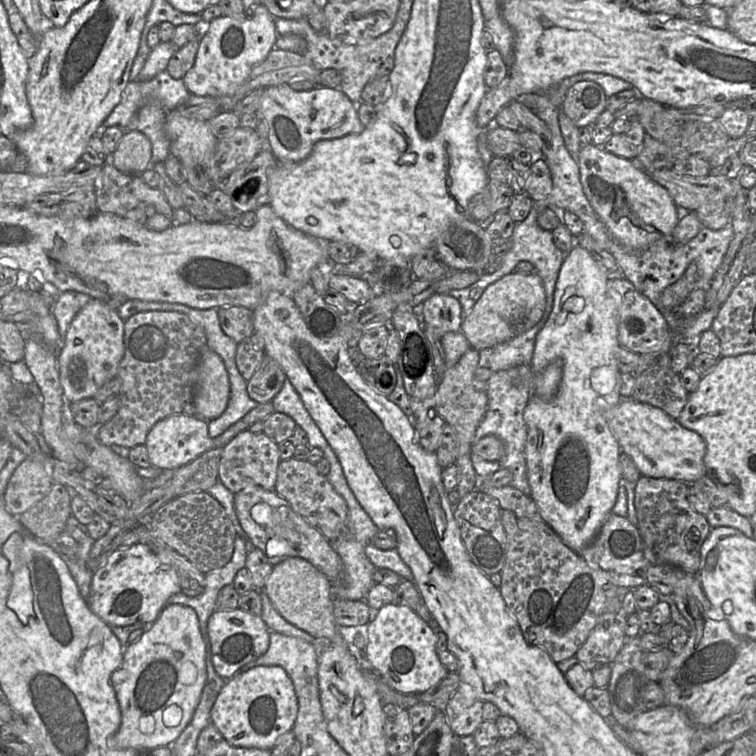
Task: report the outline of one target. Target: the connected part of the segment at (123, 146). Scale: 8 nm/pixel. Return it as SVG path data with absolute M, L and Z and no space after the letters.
M129 130L121 137L115 151L109 155L108 163L128 175L141 175L151 163L152 146L146 135Z

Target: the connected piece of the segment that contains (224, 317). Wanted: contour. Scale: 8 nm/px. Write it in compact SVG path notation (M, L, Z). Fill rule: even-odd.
M222 306L217 308L222 331L236 343L254 333L253 311L242 306Z

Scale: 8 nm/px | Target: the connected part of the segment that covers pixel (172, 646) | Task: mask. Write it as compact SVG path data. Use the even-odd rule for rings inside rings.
M180 604L166 605L139 639L124 646L120 669L126 671L127 677L112 686L121 712L121 724L109 740L109 747L148 753L161 746L171 746L191 720L207 678L206 643L196 612Z

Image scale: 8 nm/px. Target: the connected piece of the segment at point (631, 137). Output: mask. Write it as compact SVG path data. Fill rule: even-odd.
M637 118L630 120L629 131L624 134L613 134L603 148L617 157L633 161L642 150L646 131Z

